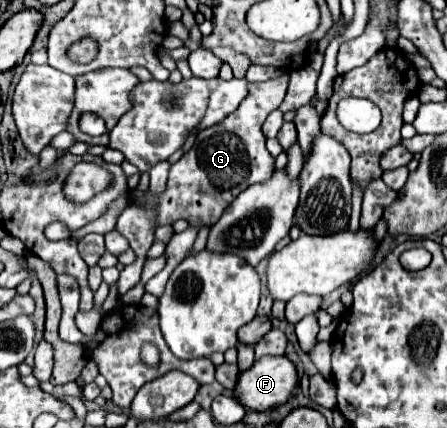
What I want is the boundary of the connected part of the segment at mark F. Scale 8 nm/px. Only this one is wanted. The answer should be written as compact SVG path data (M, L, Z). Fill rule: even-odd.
M262 357L248 371L240 371L238 383L234 387L234 399L242 403L248 411L266 411L286 403L298 385L298 373L290 359L286 357Z

